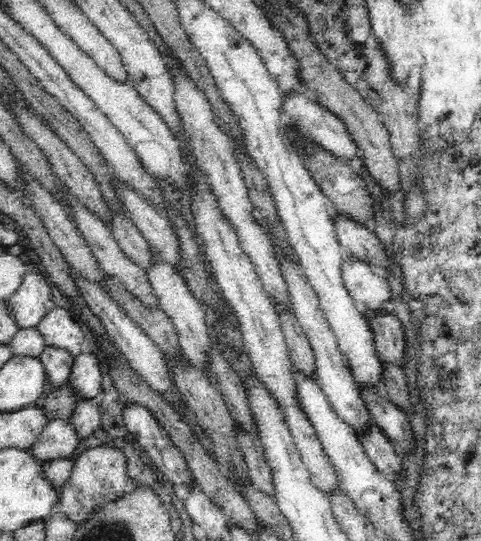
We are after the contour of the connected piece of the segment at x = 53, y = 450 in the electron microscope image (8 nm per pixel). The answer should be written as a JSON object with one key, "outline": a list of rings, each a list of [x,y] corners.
{"outline":[[[56,418],[46,423],[31,451],[39,462],[54,458],[70,458],[79,450],[81,441],[70,419]]]}

